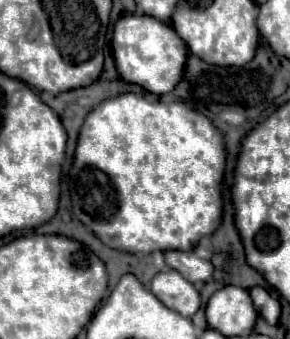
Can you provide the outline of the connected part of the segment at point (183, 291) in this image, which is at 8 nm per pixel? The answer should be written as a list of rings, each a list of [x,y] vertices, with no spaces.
[[[176,270],[158,272],[150,282],[150,292],[170,310],[190,318],[200,308],[200,294],[192,282],[186,282]]]

